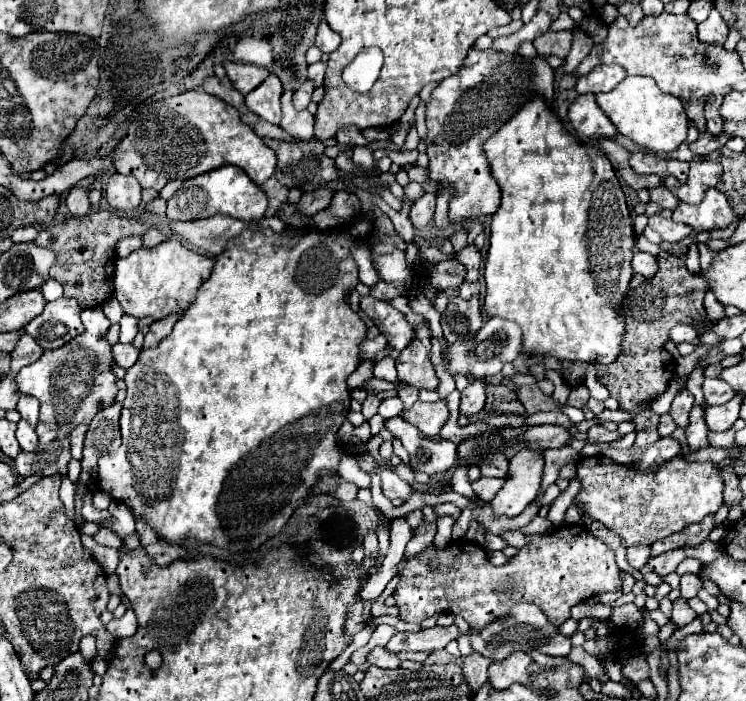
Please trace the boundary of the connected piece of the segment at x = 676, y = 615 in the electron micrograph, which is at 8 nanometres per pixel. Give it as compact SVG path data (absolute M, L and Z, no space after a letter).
M679 597L679 599L675 599L675 601L673 601L673 613L671 613L671 621L673 621L675 625L683 627L683 625L691 623L695 617L697 617L697 613L695 613L695 611L689 607L687 599Z

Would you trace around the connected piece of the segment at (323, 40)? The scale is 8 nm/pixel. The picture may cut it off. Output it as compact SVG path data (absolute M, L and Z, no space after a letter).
M325 21L319 23L319 31L317 31L317 39L315 39L315 45L323 51L323 53L333 53L341 43L341 37L339 33L335 33Z

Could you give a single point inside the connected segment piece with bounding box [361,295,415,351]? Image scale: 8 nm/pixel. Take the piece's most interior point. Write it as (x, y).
(392, 323)

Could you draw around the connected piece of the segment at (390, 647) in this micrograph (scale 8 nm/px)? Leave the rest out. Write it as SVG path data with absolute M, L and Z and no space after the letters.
M457 625L451 627L431 627L431 629L421 629L417 633L413 631L405 631L405 633L395 633L385 649L391 653L399 653L399 651L437 651L437 649L445 649L445 645L453 639L459 639L459 629Z

